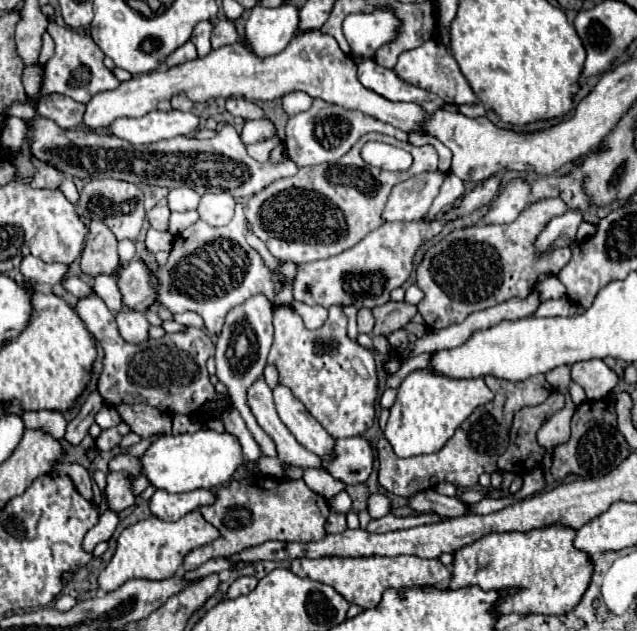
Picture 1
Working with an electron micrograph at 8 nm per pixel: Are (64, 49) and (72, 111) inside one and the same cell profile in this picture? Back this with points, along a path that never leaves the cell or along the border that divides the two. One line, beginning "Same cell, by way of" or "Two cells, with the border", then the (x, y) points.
Two cells, with the border (36, 105), (39, 104), (42, 97), (54, 93), (68, 96), (86, 105)

